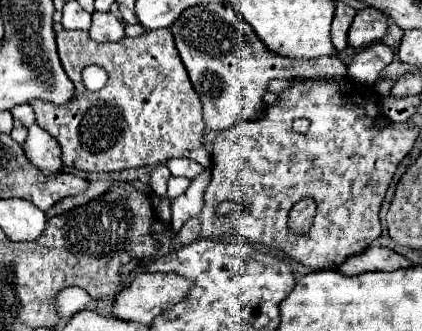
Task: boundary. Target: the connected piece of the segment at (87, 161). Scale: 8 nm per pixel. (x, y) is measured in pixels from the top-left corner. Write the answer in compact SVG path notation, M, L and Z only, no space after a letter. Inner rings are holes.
M63 29L61 33L57 33L57 47L65 73L71 77L75 87L83 91L83 95L79 95L79 103L71 103L71 107L51 107L51 103L31 103L31 105L37 117L35 123L59 141L63 149L63 163L67 167L73 167L77 171L109 173L165 163L171 157L187 157L203 165L203 169L211 167L211 155L201 145L201 135L205 129L201 115L201 101L193 91L187 71L175 51L173 35L169 29L147 31L139 37L123 37L117 43L97 43L85 31ZM89 65L99 65L109 75L105 87L95 93L85 91L81 79L83 69Z

